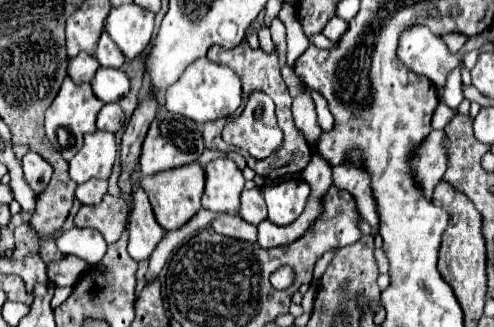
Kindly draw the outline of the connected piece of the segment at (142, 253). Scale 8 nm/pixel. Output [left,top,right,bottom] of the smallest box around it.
[129,188,165,262]

